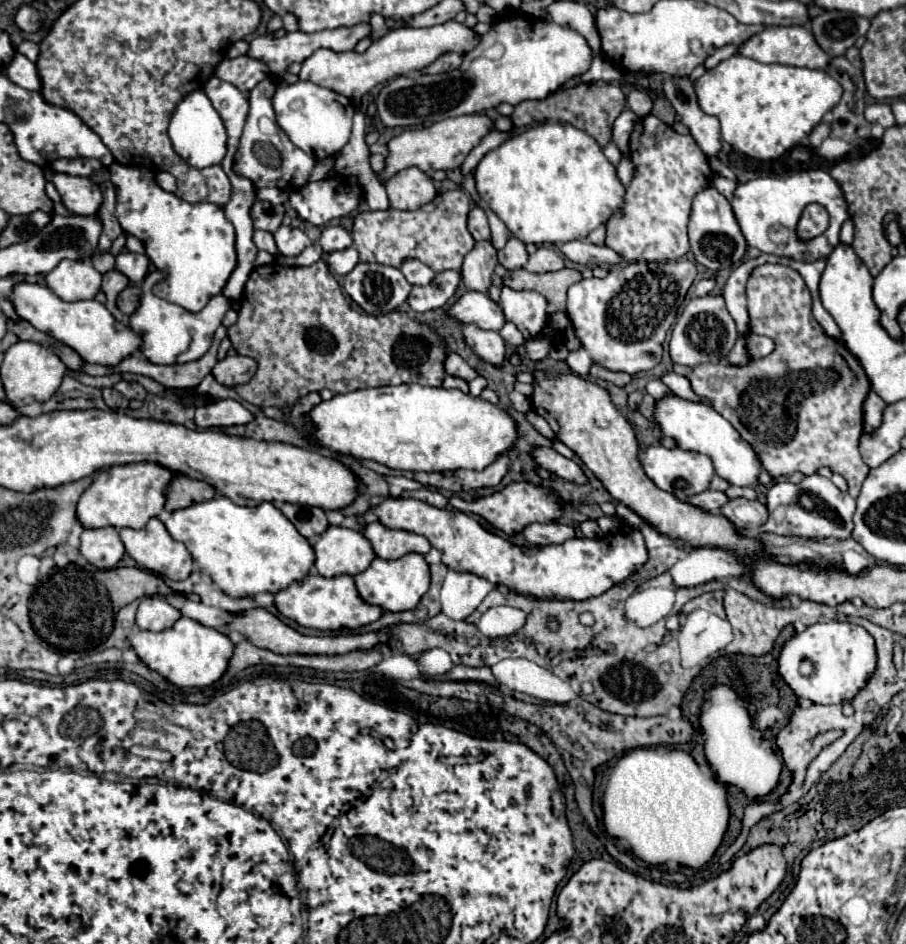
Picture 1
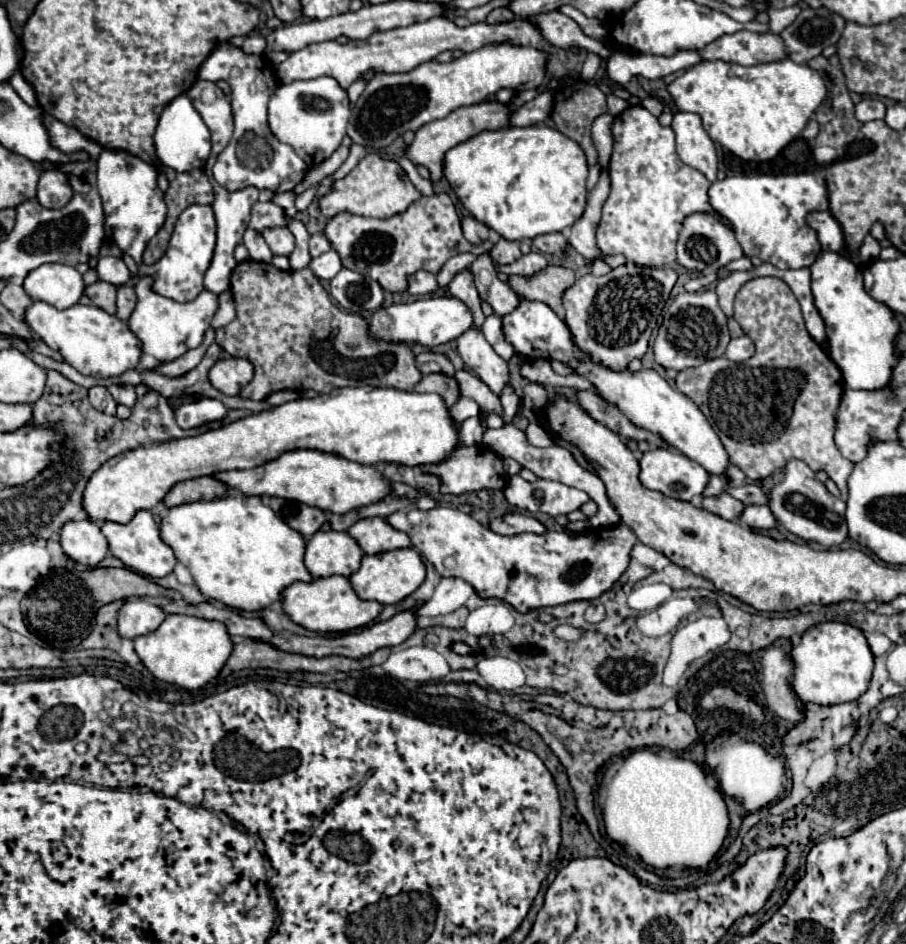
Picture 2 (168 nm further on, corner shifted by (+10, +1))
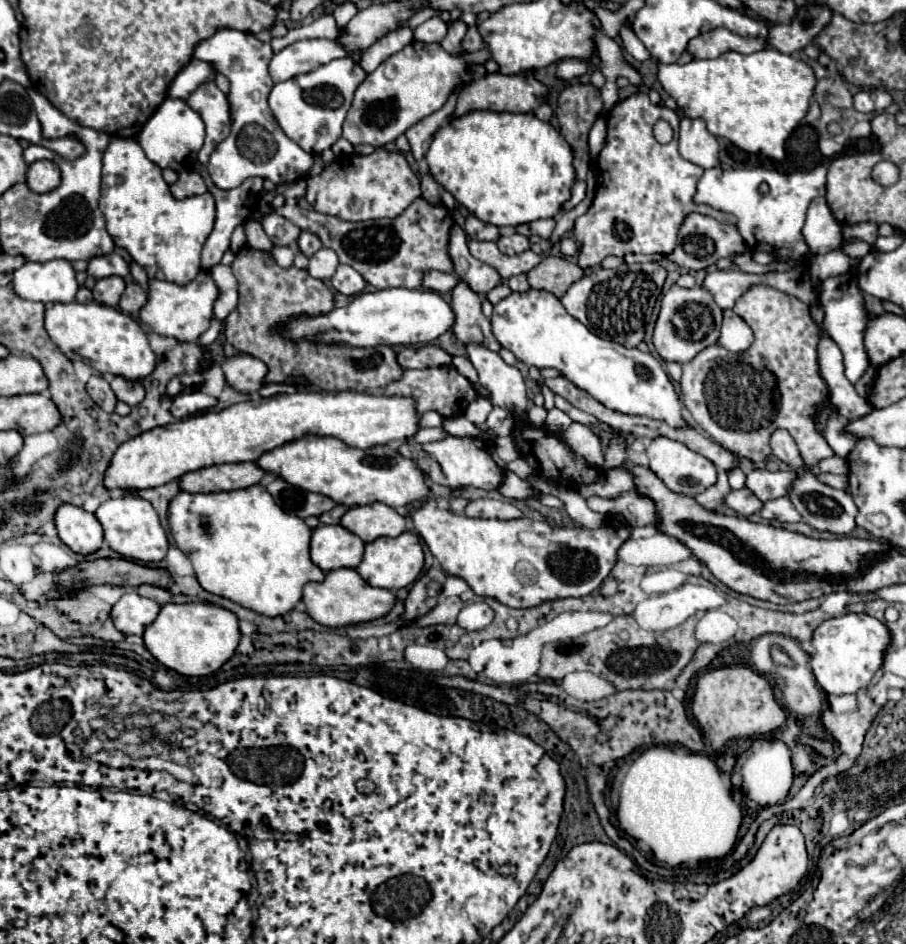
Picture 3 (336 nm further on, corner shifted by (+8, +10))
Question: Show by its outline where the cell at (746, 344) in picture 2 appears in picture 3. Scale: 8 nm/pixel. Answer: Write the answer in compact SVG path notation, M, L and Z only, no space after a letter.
M733 309L723 311L723 321L721 321L721 333L717 345L725 347L727 351L741 353L753 343L753 331L751 327L737 315Z

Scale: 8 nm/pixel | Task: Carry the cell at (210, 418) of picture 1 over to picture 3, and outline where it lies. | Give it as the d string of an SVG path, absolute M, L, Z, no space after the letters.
M195 391L195 393L179 393L177 397L173 397L171 403L171 415L175 419L183 419L187 415L195 415L199 411L211 409L217 405L215 397L205 395L203 391Z

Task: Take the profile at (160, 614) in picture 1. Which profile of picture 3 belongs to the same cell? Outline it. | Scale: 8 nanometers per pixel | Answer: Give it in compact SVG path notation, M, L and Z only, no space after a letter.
M125 591L111 609L111 619L117 631L123 635L143 635L143 631L155 621L159 605L141 597L137 591Z

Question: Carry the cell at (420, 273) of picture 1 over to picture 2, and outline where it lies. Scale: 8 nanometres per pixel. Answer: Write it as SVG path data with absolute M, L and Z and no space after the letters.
M419 270L407 278L407 290L409 290L409 294L415 294L415 296L431 294L437 290L437 280L431 272Z

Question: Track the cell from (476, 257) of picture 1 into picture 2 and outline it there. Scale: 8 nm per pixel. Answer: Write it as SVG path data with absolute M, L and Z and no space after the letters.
M465 268L461 274L457 274L451 284L447 286L451 296L463 300L467 304L467 308L473 312L473 318L475 318L475 326L481 326L485 316L481 312L481 300L479 300L479 294L477 294L477 288L475 288L475 282L473 282L473 272L469 268Z

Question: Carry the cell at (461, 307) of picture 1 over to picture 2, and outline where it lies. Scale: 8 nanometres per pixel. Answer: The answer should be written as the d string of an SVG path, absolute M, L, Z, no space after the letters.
M435 296L435 298L421 298L407 304L391 304L379 308L369 322L371 336L381 338L385 342L417 342L423 346L439 346L459 338L465 330L473 328L473 314L469 308L453 296Z

